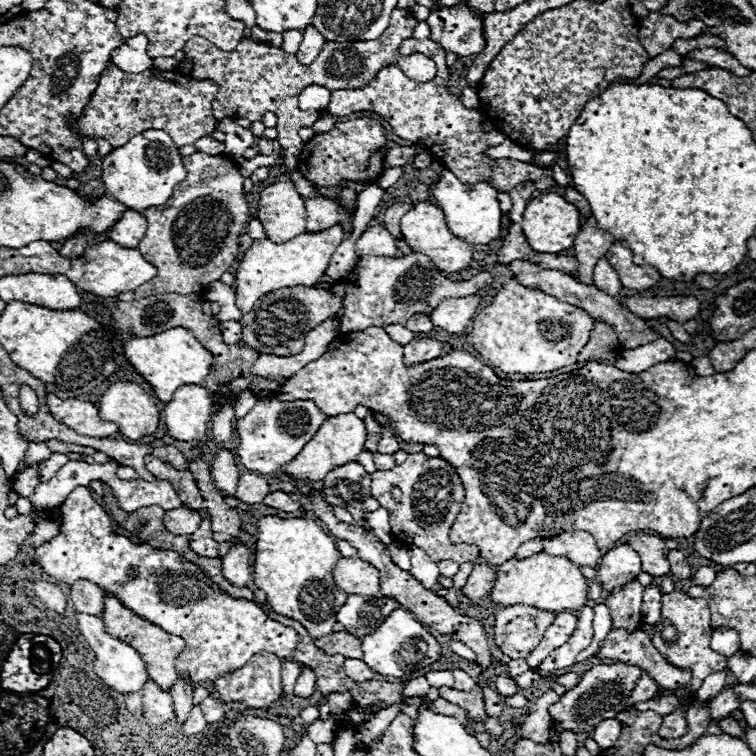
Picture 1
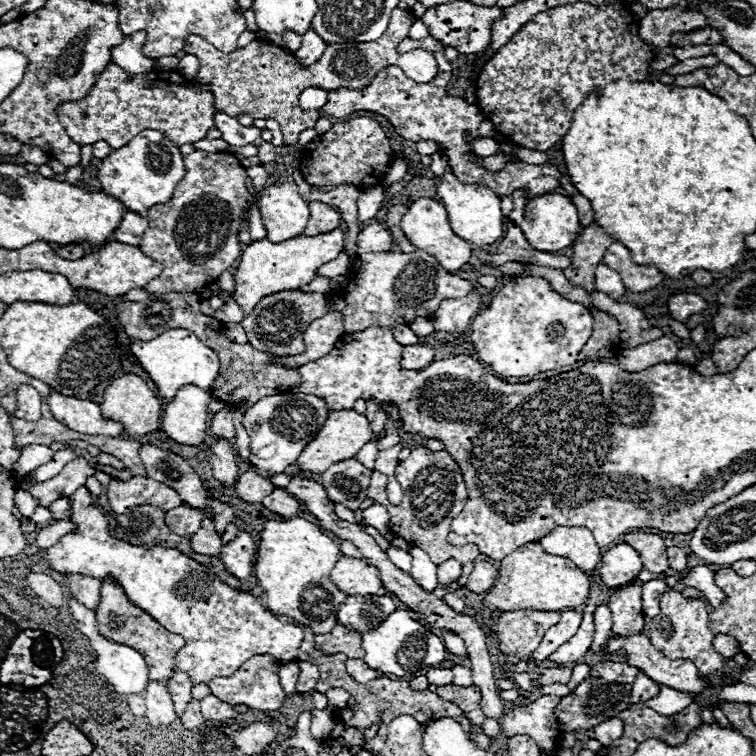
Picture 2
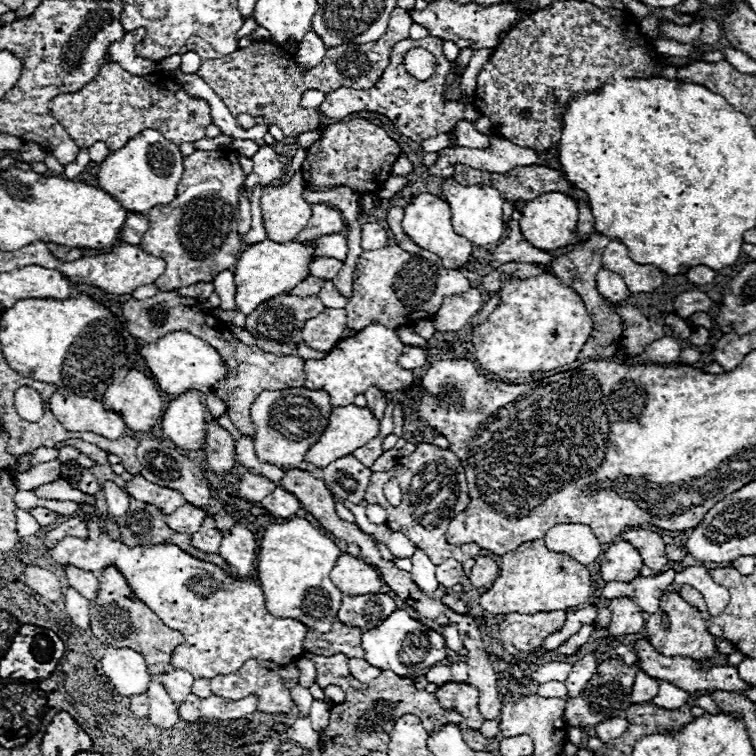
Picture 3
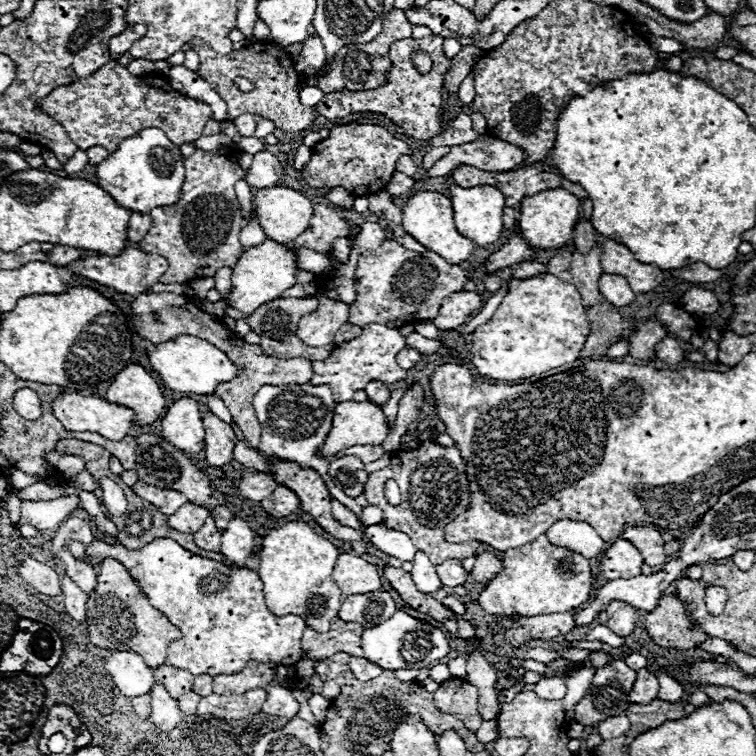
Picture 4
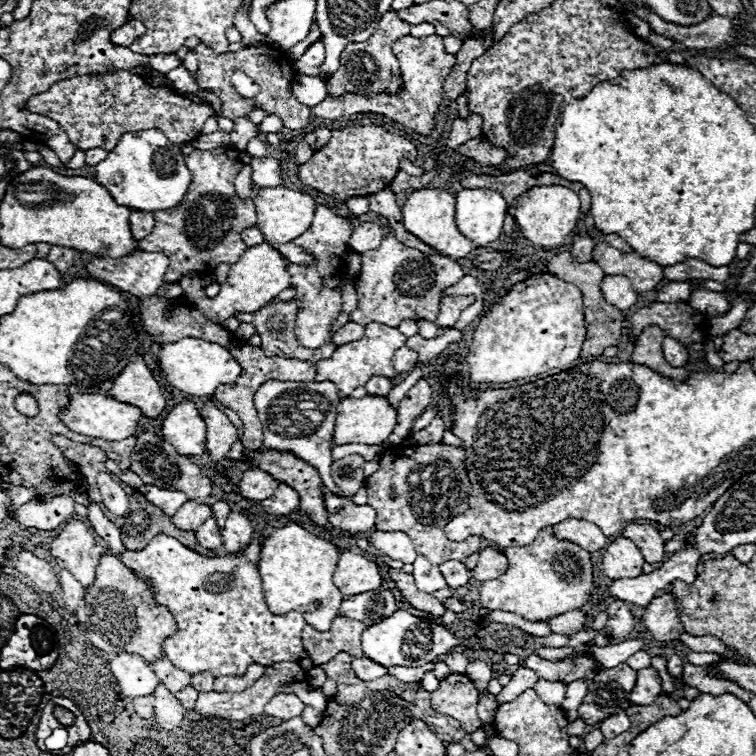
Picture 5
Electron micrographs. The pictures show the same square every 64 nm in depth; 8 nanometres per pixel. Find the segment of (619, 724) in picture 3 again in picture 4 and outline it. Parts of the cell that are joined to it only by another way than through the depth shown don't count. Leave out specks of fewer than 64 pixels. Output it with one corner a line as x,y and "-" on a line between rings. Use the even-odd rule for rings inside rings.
612,716
612,720
604,720
604,724
598,724
598,734
602,740
612,740
622,736
630,728
628,718
622,716

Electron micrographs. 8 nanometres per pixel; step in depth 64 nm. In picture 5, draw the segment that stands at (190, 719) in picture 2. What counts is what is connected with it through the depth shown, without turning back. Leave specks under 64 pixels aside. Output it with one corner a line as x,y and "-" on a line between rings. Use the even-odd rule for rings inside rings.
186,686
182,692
176,694
176,698
180,700
180,704
186,708
186,710
192,710
196,700
198,700
198,692
192,688
192,686

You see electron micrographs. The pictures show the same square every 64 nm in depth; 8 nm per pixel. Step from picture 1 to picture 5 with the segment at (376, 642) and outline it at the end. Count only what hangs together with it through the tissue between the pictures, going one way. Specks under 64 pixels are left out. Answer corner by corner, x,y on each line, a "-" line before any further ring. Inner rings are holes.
396,610
390,618
368,626
362,632
362,648
364,648
364,656
374,660
380,666
424,666
428,662
434,662
438,656
450,652
456,646
456,638
438,624
432,624
428,620
416,618
412,614
408,614
406,610

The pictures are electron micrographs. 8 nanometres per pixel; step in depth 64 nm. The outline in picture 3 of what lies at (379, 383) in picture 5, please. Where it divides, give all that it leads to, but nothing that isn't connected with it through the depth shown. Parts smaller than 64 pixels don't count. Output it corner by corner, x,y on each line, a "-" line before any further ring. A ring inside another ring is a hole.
370,388
366,394
366,406
370,412
374,412
374,416
378,420
384,418
384,410
386,410
386,398
378,388

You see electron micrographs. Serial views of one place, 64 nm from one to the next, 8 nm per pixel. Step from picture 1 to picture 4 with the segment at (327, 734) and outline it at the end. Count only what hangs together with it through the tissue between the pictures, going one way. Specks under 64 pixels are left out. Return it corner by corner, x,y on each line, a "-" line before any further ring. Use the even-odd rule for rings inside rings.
314,694
310,698
310,706
312,706
312,714
314,714
314,718
316,718
318,726
320,726
326,720
326,712
330,708
330,700
326,700
322,694

